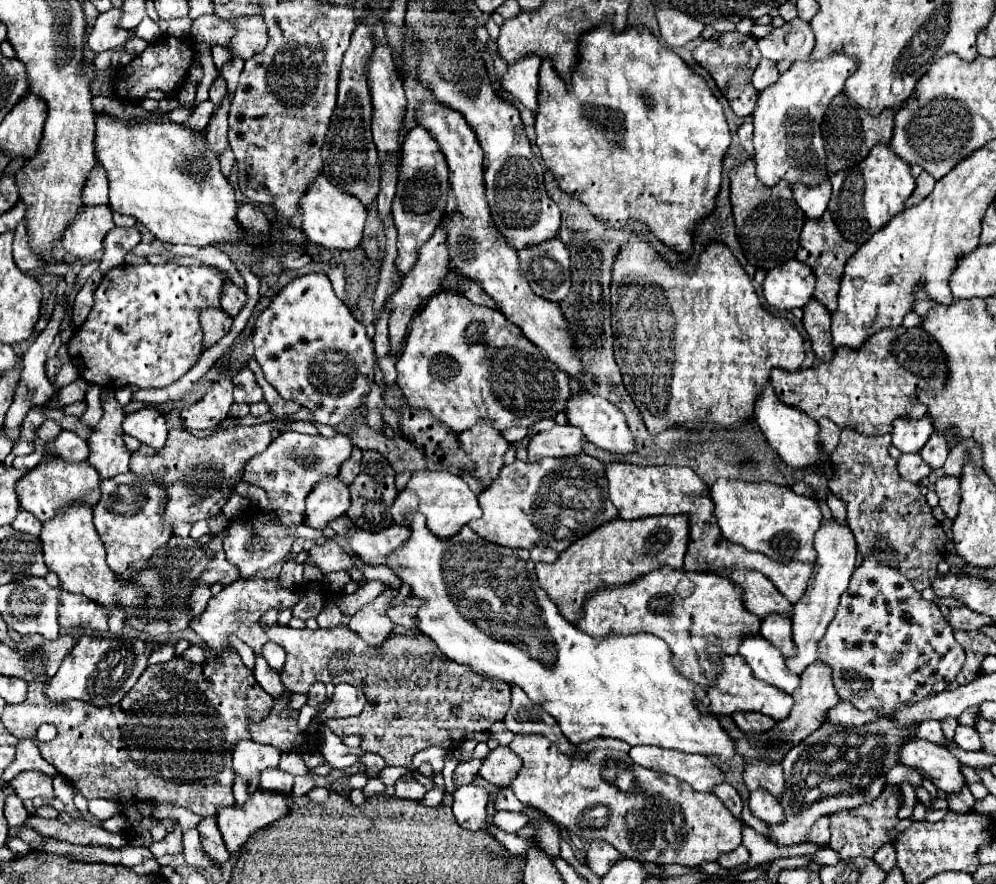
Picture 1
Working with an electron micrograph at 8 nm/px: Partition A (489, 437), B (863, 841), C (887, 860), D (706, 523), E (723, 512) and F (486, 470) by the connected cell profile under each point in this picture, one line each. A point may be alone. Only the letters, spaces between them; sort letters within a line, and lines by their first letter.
A F
B
C
D
E

